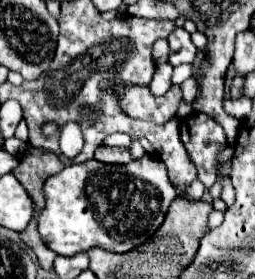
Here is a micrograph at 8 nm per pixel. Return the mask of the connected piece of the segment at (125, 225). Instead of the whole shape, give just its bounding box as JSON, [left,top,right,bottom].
[38,154,178,256]

